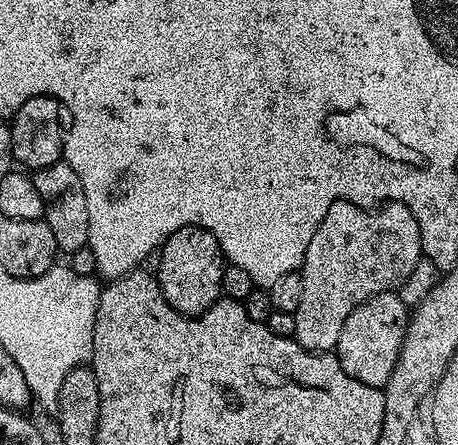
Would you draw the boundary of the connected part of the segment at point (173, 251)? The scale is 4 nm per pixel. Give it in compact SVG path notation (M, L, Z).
M184 227L175 233L171 233L171 237L167 237L167 241L161 244L159 248L160 255L161 260L158 261L157 268L155 268L157 284L161 287L163 297L180 315L188 315L190 317L202 315L218 299L222 298L221 282L223 281L227 260L221 254L219 241L215 241L215 237L211 233L207 233L207 229L202 227Z

